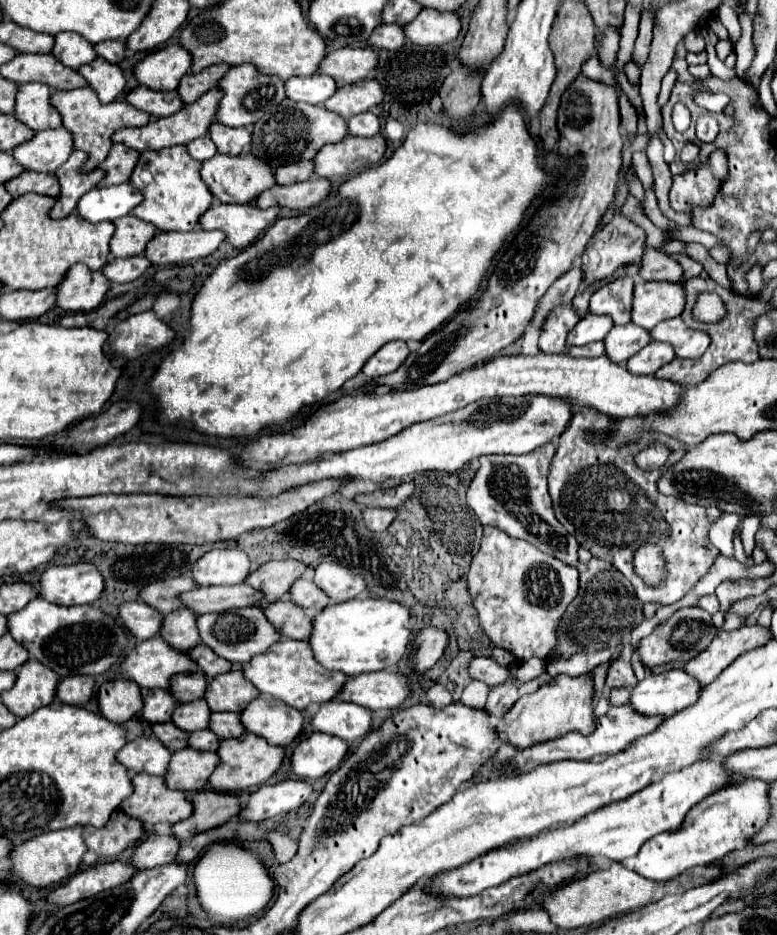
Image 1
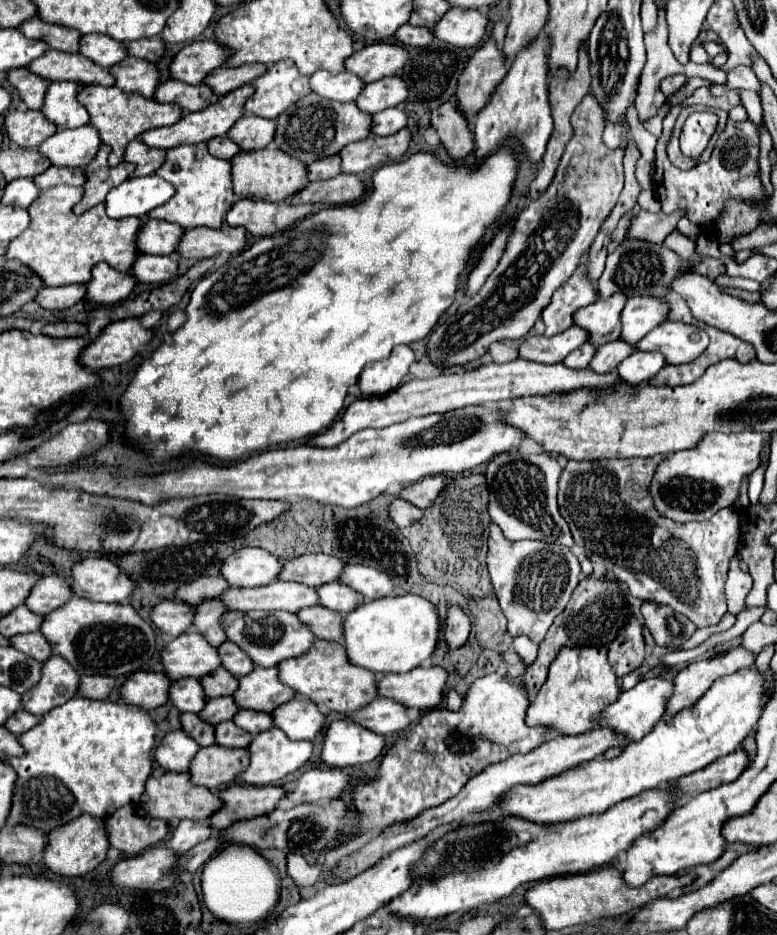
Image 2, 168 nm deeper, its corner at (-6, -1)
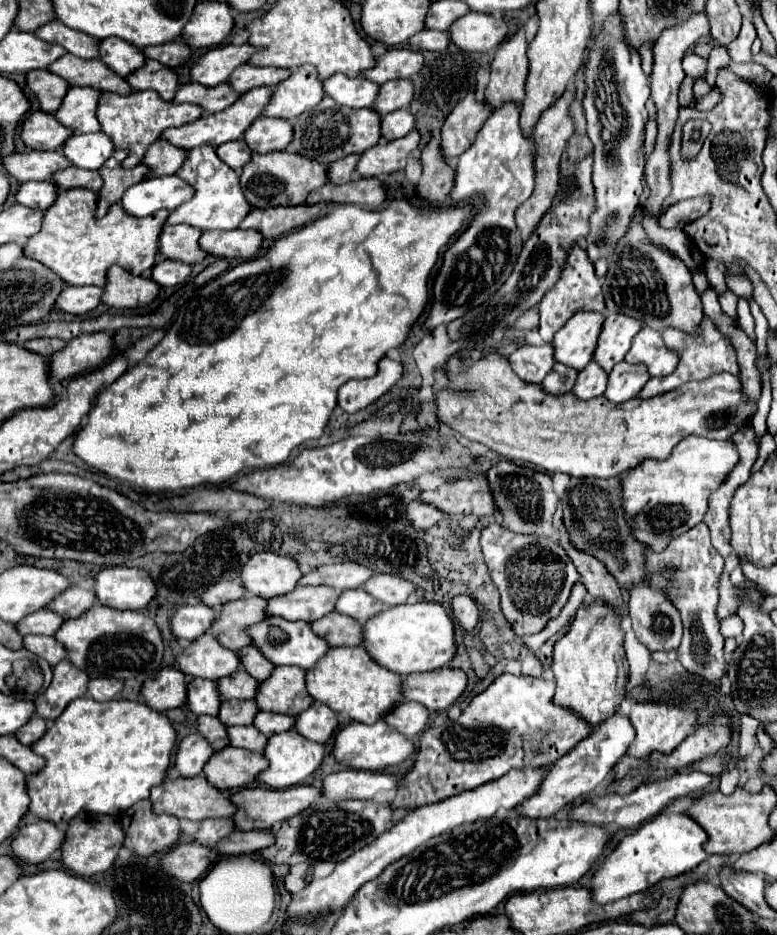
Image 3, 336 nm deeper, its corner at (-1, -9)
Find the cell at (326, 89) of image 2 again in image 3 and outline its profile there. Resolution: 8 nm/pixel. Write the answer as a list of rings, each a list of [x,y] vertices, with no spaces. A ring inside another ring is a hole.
[[[332,74],[322,84],[324,84],[326,96],[334,98],[340,106],[348,106],[348,108],[372,106],[374,98],[378,94],[378,84],[374,84],[362,76],[346,78],[344,74]]]

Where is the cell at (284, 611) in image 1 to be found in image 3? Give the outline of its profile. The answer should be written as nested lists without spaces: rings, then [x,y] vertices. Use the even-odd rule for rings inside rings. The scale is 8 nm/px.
[[[330,612],[320,620],[314,620],[310,628],[314,634],[330,642],[330,646],[360,646],[362,640],[362,626],[338,612]]]

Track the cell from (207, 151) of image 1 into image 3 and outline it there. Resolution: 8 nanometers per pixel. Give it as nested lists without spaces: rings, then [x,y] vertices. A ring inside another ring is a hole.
[[[234,140],[234,142],[224,142],[222,146],[216,148],[216,154],[222,162],[226,162],[232,170],[240,172],[242,166],[246,162],[250,162],[252,158],[252,150],[242,142],[242,140]]]

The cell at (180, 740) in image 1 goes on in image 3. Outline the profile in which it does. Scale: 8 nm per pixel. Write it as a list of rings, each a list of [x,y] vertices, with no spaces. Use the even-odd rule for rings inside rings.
[[[216,716],[198,718],[198,734],[202,734],[208,740],[212,750],[222,750],[228,744],[226,726],[222,726],[222,722],[218,722]]]

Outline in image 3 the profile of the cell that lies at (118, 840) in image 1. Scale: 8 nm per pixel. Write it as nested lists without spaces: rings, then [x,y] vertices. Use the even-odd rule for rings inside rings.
[[[150,800],[140,802],[138,810],[128,810],[122,820],[124,848],[130,848],[138,856],[152,856],[168,850],[180,836],[178,818],[156,816],[150,810]]]

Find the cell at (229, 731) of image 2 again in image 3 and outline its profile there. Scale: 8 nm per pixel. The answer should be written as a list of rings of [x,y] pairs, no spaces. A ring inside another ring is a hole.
[[[232,726],[228,728],[230,746],[244,748],[250,752],[262,752],[266,746],[266,736],[254,730],[254,726]]]

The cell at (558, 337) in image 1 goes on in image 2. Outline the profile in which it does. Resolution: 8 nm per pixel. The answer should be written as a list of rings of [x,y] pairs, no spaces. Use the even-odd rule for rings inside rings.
[[[585,260],[575,268],[575,274],[555,290],[549,306],[543,310],[541,318],[545,322],[545,334],[553,336],[573,326],[573,312],[587,306],[599,298],[597,284],[587,278]]]

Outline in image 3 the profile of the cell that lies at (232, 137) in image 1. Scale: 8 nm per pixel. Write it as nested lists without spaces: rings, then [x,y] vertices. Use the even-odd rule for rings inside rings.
[[[258,116],[252,126],[244,132],[244,142],[256,154],[268,154],[274,150],[284,150],[292,140],[292,126],[288,120]]]

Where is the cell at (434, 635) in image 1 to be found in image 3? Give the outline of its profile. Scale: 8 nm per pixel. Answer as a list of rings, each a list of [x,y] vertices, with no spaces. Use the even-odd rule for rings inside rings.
[[[456,596],[452,600],[452,612],[454,620],[460,622],[460,628],[464,632],[470,632],[478,622],[478,606],[470,596]]]

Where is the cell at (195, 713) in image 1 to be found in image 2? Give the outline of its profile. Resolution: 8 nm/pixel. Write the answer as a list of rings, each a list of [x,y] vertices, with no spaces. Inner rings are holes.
[[[225,696],[225,698],[209,700],[205,704],[203,712],[199,712],[199,716],[205,722],[209,722],[209,724],[219,724],[219,722],[231,720],[237,712],[239,712],[239,706],[235,706],[235,698],[233,696]]]

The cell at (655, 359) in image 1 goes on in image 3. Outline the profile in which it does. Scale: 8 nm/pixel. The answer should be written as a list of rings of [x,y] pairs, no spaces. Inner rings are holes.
[[[620,362],[612,368],[608,378],[610,380],[608,380],[608,388],[606,388],[604,396],[614,404],[622,404],[622,402],[638,396],[638,392],[650,380],[650,374],[644,364]]]

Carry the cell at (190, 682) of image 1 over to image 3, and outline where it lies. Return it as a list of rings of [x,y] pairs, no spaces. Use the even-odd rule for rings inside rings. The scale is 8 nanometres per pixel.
[[[242,668],[218,680],[218,694],[222,700],[250,700],[254,698],[256,688],[258,682],[254,678],[248,678],[248,674]]]

